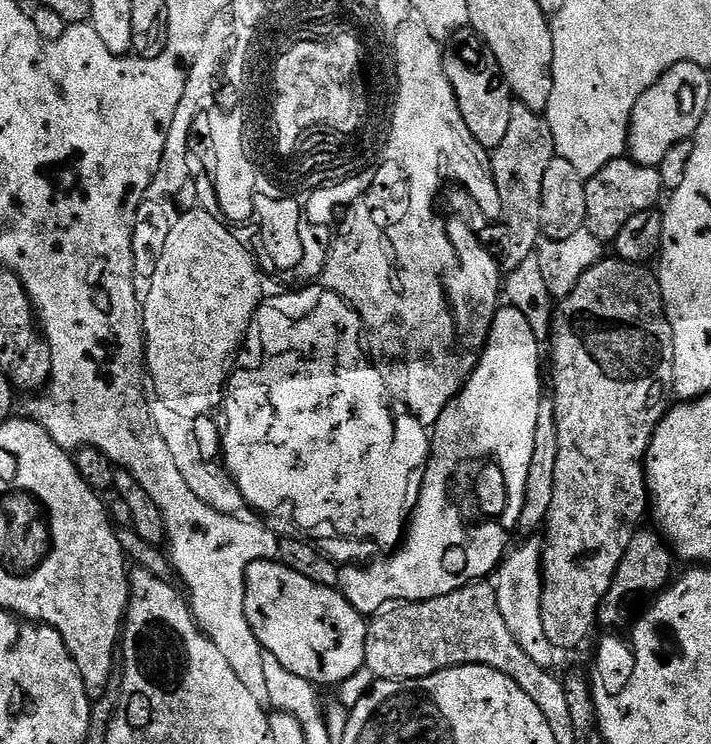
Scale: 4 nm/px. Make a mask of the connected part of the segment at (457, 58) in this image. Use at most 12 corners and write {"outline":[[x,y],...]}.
{"outline":[[472,48],[443,57],[458,120],[490,154],[512,109],[489,61]]}

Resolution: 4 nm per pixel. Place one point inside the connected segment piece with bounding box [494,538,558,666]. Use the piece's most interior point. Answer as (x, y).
(518, 582)

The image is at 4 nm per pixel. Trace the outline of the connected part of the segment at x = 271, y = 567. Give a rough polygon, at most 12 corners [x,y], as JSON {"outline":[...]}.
{"outline":[[283,563],[249,566],[261,649],[313,686],[364,668],[365,617]]}

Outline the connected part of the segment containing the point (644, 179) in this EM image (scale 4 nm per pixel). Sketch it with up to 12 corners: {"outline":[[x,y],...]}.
{"outline":[[631,159],[582,188],[583,231],[611,245],[662,193],[660,173]]}

